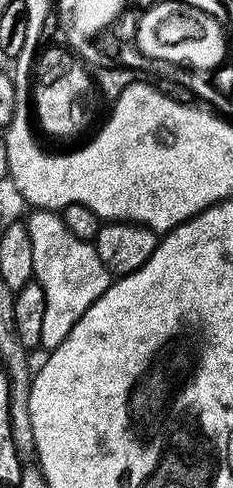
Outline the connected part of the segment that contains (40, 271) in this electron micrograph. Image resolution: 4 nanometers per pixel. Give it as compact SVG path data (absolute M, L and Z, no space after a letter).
M33 210L26 219L32 239L32 259L35 282L45 290L45 309L40 345L51 351L59 347L76 322L110 287L110 270L100 260L93 242L76 237L64 225L57 212Z

